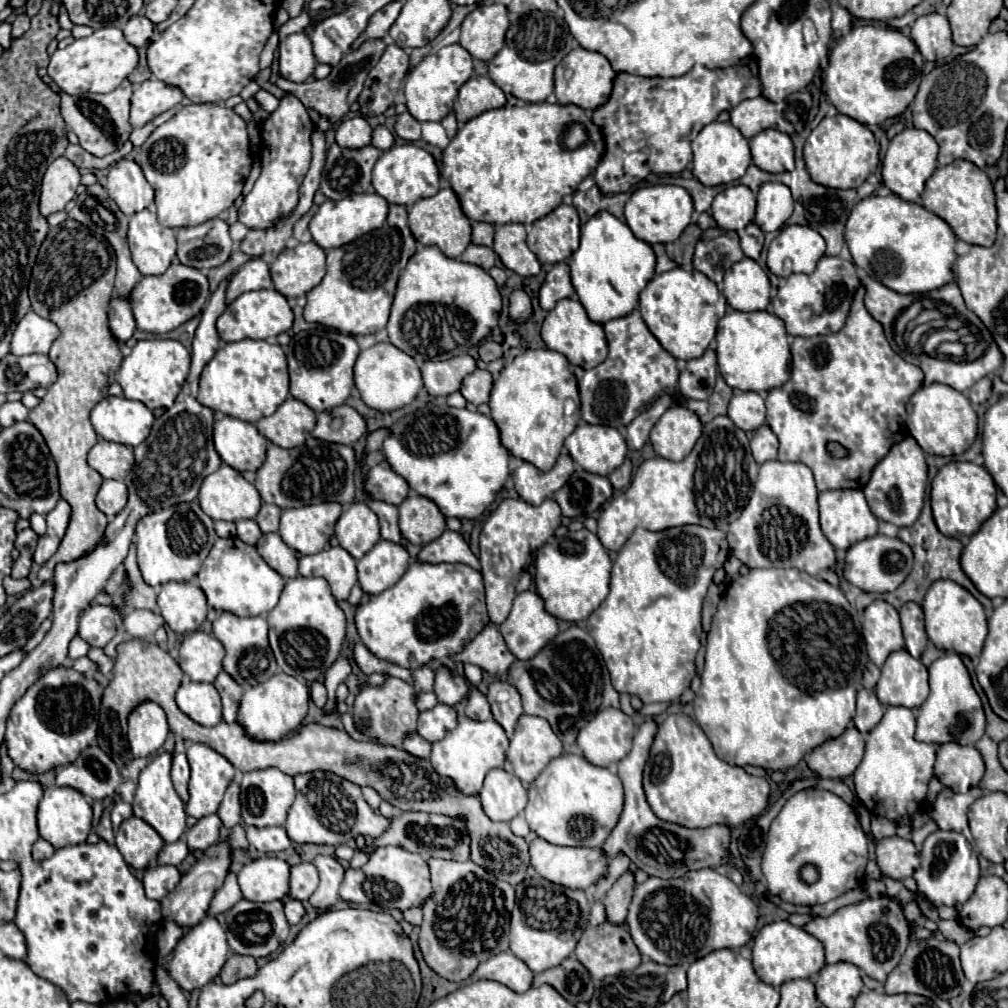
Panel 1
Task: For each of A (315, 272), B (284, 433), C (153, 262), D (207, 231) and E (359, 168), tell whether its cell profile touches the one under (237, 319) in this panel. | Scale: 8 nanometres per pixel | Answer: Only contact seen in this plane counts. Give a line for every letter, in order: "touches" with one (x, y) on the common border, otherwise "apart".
A: touches (280, 292)
B: apart
C: apart
D: apart
E: apart

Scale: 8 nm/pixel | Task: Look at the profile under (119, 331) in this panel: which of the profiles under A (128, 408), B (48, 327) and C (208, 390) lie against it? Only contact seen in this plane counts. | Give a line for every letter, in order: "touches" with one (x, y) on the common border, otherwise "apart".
A: apart
B: apart
C: apart

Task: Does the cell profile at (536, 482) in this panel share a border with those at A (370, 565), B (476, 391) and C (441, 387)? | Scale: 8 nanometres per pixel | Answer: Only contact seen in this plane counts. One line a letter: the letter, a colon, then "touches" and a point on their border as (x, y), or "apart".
A: apart
B: apart
C: apart

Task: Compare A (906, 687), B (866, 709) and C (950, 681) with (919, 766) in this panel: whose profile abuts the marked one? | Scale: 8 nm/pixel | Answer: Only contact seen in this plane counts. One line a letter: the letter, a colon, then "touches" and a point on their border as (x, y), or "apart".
A: touches (901, 706)
B: touches (877, 723)
C: touches (914, 733)

